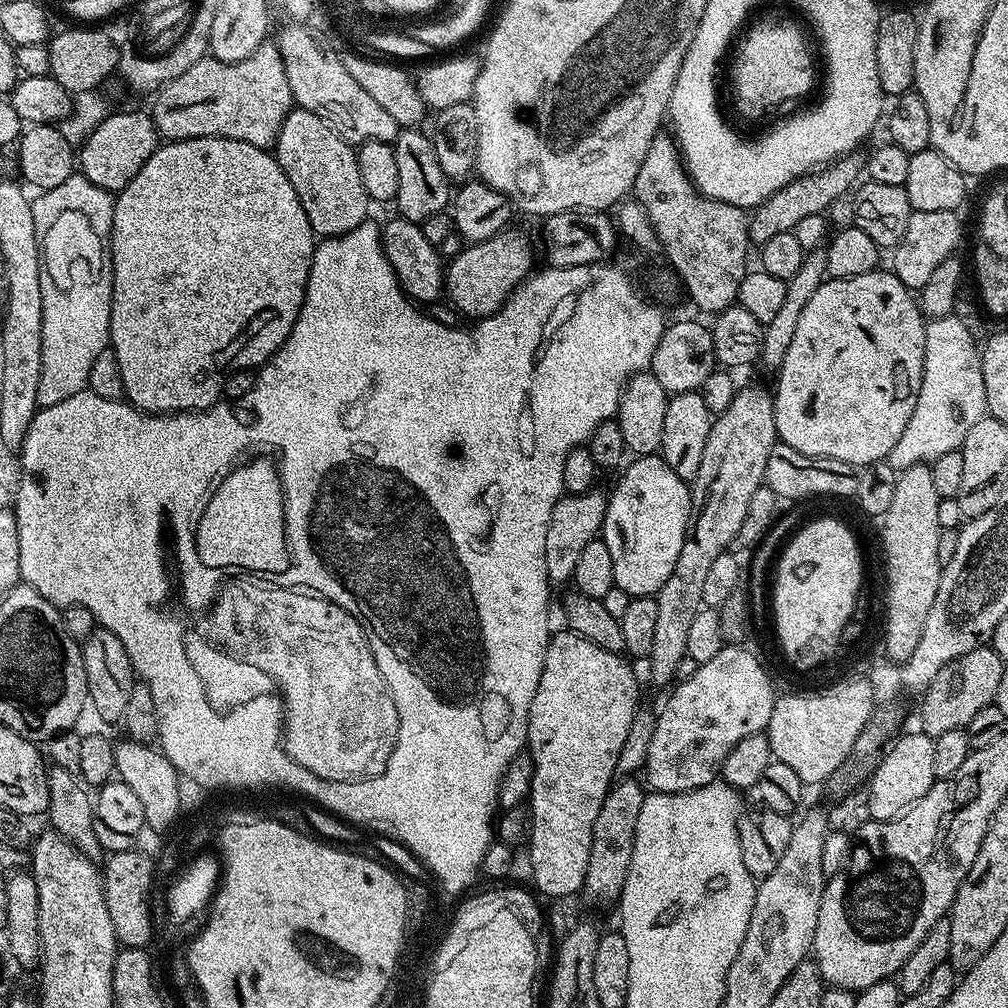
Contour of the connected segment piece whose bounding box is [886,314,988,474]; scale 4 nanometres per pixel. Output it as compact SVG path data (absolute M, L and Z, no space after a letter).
M953 314L937 320L929 319L924 325L924 369L918 402L914 406L914 414L910 414L910 422L906 430L902 430L902 438L894 442L894 450L890 450L886 461L898 474L915 464L928 464L942 458L942 454L959 450L964 444L966 434L970 434L974 422L981 420L987 413L986 382L982 382L982 362L978 340L976 344L971 330L958 317L959 315Z

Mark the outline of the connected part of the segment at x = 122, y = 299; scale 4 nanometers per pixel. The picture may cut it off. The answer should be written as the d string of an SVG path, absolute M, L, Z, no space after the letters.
M217 136L161 143L156 152L150 154L146 166L142 166L142 170L138 170L132 181L118 193L112 205L112 309L108 339L112 352L118 358L118 370L122 370L127 403L149 414L202 412L224 396L224 379L229 372L237 372L240 368L256 370L263 366L284 345L302 310L312 252L317 243L310 218L306 218L306 210L302 210L298 194L294 194L290 178L282 174L282 166L278 166L275 155L269 149Z

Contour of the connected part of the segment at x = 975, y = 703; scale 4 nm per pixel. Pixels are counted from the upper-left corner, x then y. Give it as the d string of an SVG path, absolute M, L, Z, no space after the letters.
M981 646L973 652L967 652L962 658L950 662L938 670L935 678L928 683L920 704L919 727L927 736L946 734L946 730L967 728L970 718L986 706L990 706L998 694L998 682L1002 679L1002 670L1006 661L991 646Z

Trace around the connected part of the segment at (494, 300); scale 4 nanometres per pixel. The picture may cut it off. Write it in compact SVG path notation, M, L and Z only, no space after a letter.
M505 230L489 240L468 244L462 254L447 261L444 277L446 300L465 317L479 318L494 314L533 271L531 242L522 233L512 231Z

